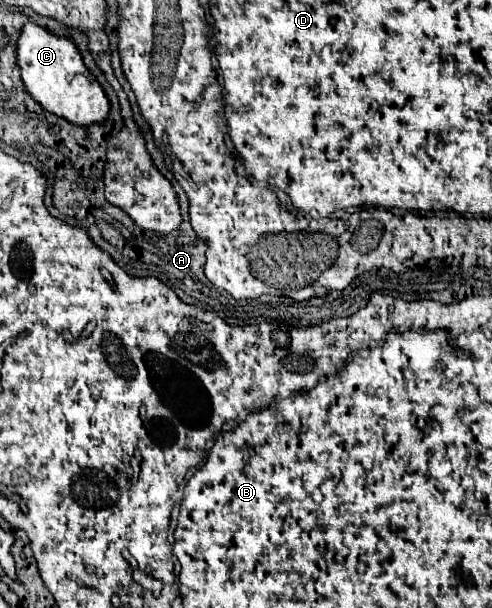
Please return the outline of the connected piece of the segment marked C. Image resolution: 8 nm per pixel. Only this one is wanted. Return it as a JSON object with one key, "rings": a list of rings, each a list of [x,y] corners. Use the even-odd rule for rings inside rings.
{"rings":[[[29,22],[23,26],[17,40],[17,64],[21,68],[21,78],[27,92],[37,100],[47,112],[61,116],[79,126],[103,124],[109,118],[111,104],[103,86],[93,78],[85,66],[77,44],[67,36],[55,36],[51,30]]]}

